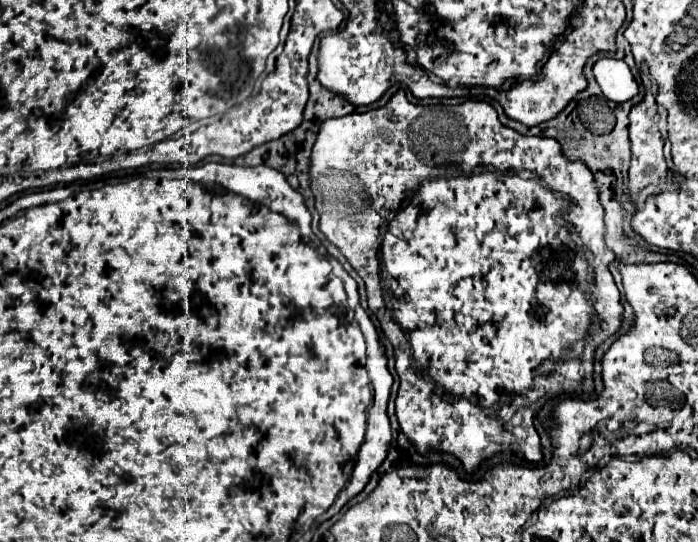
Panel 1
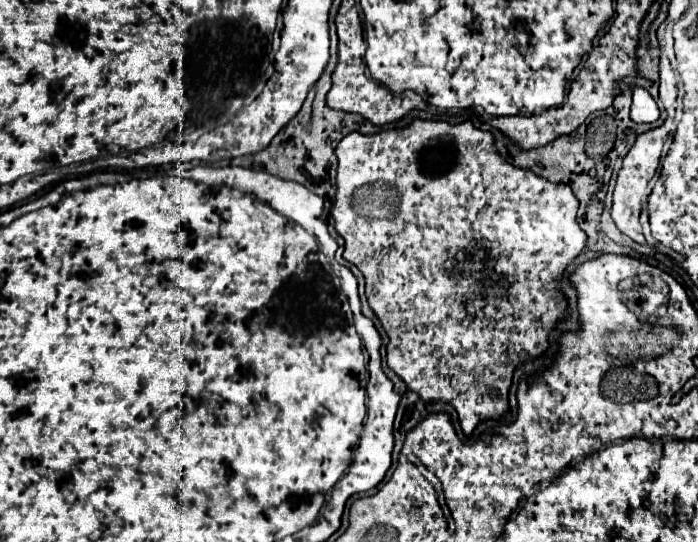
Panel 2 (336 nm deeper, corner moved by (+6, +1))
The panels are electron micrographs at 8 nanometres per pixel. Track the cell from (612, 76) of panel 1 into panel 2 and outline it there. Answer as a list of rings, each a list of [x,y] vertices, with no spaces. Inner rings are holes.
[[[633,88],[633,108],[631,108],[631,120],[633,122],[657,122],[661,116],[657,102],[651,98],[651,94],[643,88]]]

